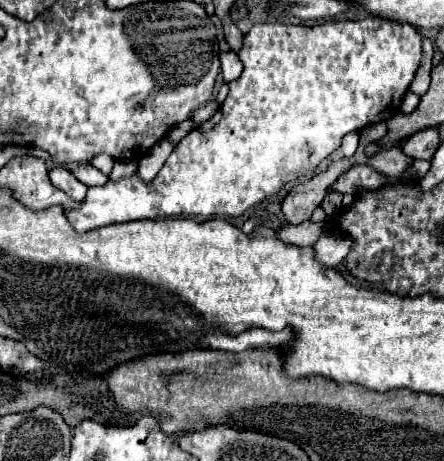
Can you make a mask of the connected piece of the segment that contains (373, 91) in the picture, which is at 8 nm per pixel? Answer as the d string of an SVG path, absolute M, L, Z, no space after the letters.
M364 18L364 20L354 20L354 22L330 22L330 24L318 24L318 26L286 26L286 24L256 24L252 30L244 36L242 48L238 52L240 60L244 62L244 72L238 80L230 82L230 92L226 102L218 108L218 112L206 122L196 126L188 136L180 140L176 150L168 156L166 164L160 168L160 172L150 180L144 182L138 174L120 178L116 182L106 182L104 186L88 186L88 192L82 202L78 202L74 208L66 208L66 214L70 218L70 224L76 230L94 230L100 226L108 224L118 224L118 222L132 222L132 220L150 220L150 218L170 218L170 216L240 216L246 212L250 206L258 204L260 200L276 194L286 182L314 170L324 158L328 158L334 150L340 148L342 136L354 130L360 130L370 124L386 122L394 112L400 110L400 100L408 92L408 86L418 70L420 64L420 46L422 46L422 36L418 30L410 24L394 22L394 20L382 20L382 18Z

